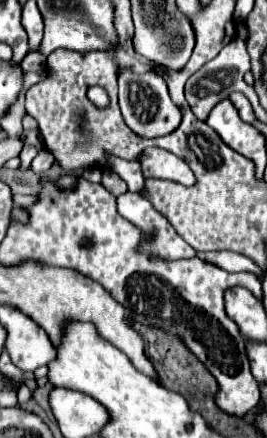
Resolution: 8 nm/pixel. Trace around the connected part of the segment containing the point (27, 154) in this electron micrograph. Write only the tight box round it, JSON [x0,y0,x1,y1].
[20,146,40,170]

